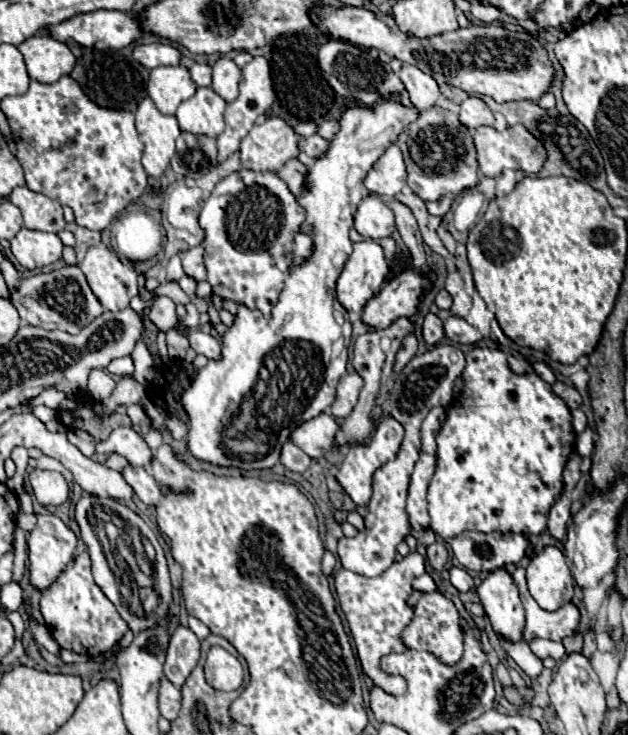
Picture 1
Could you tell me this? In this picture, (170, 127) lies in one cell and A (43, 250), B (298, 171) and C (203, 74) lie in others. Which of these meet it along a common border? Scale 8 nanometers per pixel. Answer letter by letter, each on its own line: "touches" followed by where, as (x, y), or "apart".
A: apart
B: apart
C: apart

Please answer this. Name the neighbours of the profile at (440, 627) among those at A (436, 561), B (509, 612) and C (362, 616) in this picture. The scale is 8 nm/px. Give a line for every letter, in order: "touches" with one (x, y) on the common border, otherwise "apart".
A: apart
B: apart
C: touches (405, 627)

